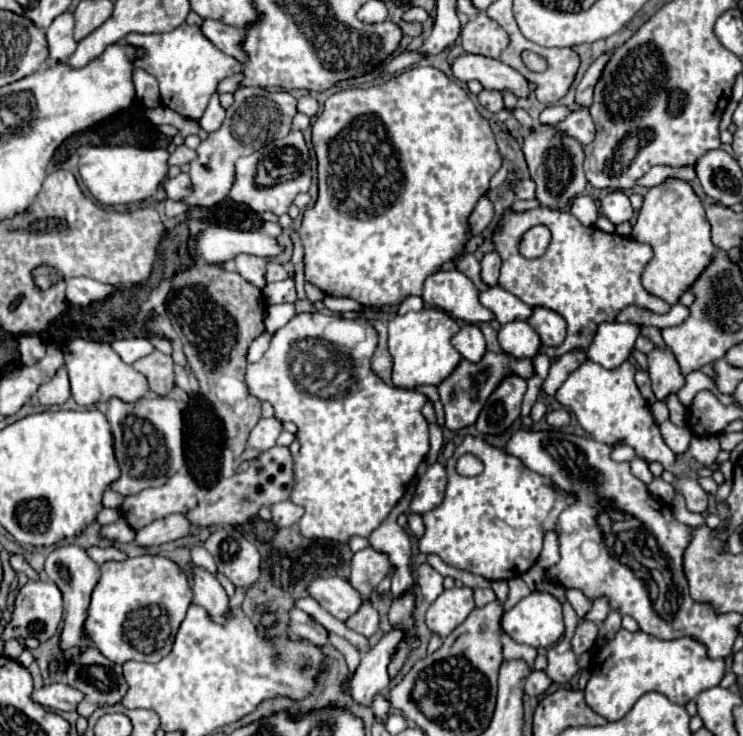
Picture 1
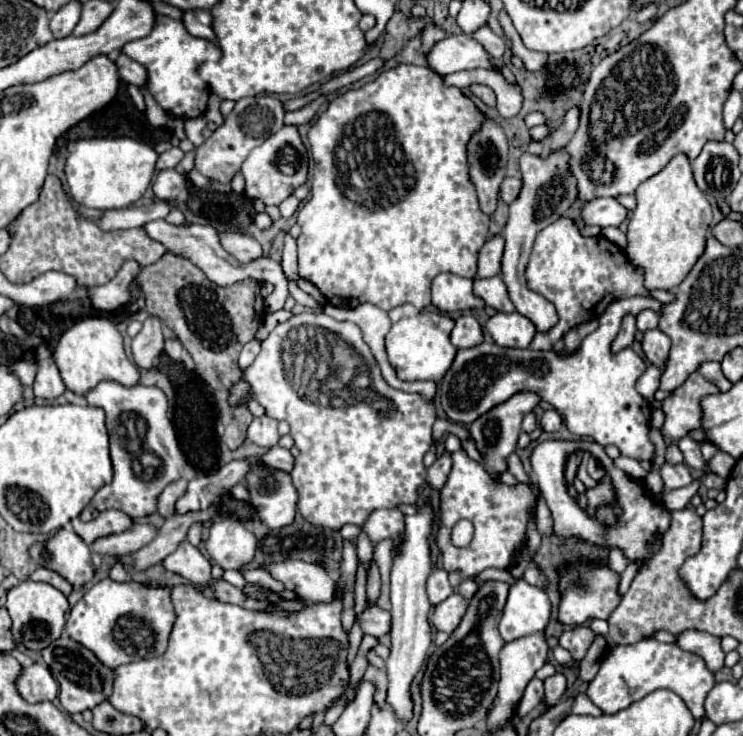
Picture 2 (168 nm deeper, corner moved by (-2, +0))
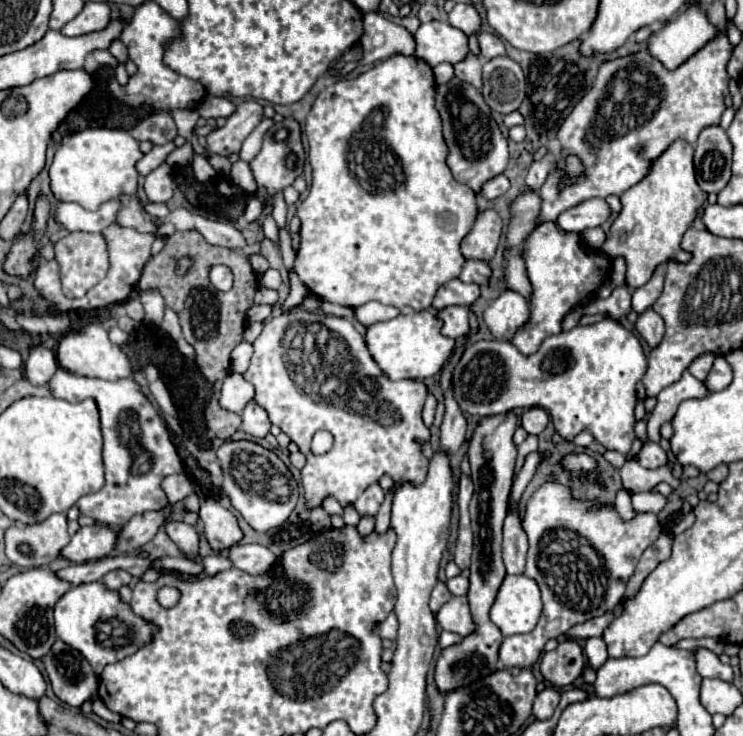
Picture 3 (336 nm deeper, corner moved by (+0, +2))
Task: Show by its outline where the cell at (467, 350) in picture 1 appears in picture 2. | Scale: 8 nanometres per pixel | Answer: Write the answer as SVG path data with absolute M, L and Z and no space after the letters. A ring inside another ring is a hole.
M460 316L450 334L450 340L456 348L474 348L484 342L484 334L474 316Z

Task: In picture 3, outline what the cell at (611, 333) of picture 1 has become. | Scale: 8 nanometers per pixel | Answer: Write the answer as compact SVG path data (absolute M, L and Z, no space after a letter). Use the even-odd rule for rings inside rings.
M622 284L622 286L616 286L608 298L588 302L583 307L583 311L588 315L608 312L614 320L620 320L630 312L630 298L632 298L632 290L626 284Z

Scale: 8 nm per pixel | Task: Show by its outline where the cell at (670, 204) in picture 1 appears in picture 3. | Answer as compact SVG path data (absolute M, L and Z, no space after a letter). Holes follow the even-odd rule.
M674 140L652 162L648 174L620 196L622 210L612 222L610 236L602 244L600 252L608 258L622 256L626 260L626 282L630 288L642 286L642 282L650 278L650 270L654 270L654 266L664 264L666 258L674 258L674 254L678 254L682 234L690 228L700 206L704 204L704 194L696 182L692 156L692 144L686 140Z

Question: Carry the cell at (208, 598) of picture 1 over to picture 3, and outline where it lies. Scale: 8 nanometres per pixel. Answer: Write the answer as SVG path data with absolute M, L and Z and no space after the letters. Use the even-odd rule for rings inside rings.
M168 518L164 522L164 530L166 534L170 536L172 542L176 542L176 546L188 554L190 558L196 558L198 556L198 532L194 526L186 524L186 522L180 522L180 520L172 520Z

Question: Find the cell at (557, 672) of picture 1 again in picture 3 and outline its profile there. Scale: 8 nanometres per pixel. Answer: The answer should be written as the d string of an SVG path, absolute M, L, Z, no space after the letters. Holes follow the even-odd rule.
M546 688L544 692L540 692L534 700L534 706L532 706L532 714L534 718L538 720L546 720L552 716L552 712L556 710L558 706L558 700L560 700L560 694L556 690L550 690Z

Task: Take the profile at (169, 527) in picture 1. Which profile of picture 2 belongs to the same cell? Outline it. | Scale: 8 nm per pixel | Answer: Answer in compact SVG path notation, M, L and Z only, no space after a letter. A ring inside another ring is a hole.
M134 524L122 534L100 538L92 544L92 550L98 554L112 554L112 556L128 556L138 552L140 548L148 546L156 538L158 530L150 524Z

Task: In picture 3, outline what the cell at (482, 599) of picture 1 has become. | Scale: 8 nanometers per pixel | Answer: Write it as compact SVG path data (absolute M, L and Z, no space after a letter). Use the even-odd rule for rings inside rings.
M464 576L450 578L450 580L446 580L446 586L448 586L450 594L454 594L454 596L464 596L464 594L468 592L468 578L464 578Z

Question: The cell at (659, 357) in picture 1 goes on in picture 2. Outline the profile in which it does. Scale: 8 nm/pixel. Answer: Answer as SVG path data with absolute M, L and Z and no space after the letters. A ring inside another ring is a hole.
M658 328L648 330L642 340L642 350L644 350L644 356L648 358L648 362L654 364L656 368L660 368L660 372L664 372L664 368L668 364L668 352L670 352L668 336L664 332L660 332Z

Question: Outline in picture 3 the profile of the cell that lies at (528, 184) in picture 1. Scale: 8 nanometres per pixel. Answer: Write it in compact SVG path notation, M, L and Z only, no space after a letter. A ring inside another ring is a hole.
M498 174L498 176L494 176L492 180L488 180L482 188L480 188L480 196L484 196L486 200L494 200L494 198L498 198L498 196L502 196L506 190L510 188L510 182L508 182L508 178L504 176L504 174Z

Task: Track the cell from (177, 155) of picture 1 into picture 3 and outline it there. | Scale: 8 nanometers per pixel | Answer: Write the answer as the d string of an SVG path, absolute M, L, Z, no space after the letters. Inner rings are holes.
M168 142L166 146L154 146L148 154L144 154L144 156L136 162L138 174L146 176L146 174L150 174L152 170L156 170L156 168L166 160L166 156L168 156L174 148L176 148L174 142Z

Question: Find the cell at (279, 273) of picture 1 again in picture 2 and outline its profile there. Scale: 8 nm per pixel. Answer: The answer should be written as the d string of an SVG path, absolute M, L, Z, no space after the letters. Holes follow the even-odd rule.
M154 220L154 222L148 222L146 226L146 232L150 238L162 242L168 252L176 254L176 256L182 256L186 260L190 260L192 264L196 264L206 276L208 280L212 280L214 284L220 284L220 286L230 286L234 282L238 282L240 278L254 278L258 282L270 282L274 284L274 292L264 298L264 309L266 313L276 312L283 309L284 304L288 298L288 278L284 276L284 270L280 266L280 262L274 262L272 258L260 258L260 260L254 260L252 264L240 264L238 260L234 260L220 244L220 236L218 236L218 230L212 228L212 226L200 226L200 224L184 224L180 228L168 224L166 220Z

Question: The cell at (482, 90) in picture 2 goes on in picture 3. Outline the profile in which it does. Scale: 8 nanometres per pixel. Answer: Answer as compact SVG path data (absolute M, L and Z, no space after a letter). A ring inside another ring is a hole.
M468 52L464 60L456 62L454 64L454 74L460 80L472 84L474 88L478 88L478 90L482 88L482 62L480 62L480 58L476 54Z

